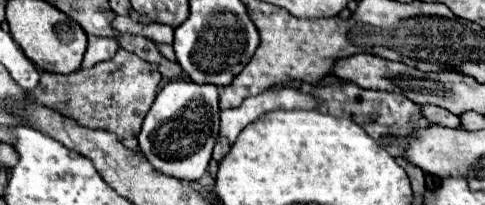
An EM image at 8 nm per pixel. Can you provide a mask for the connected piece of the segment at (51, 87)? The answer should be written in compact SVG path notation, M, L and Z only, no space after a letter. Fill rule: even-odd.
M118 49L114 59L102 61L92 69L78 69L70 75L42 73L38 87L26 91L24 103L40 103L74 119L82 127L110 131L124 147L138 149L138 133L154 103L160 81L162 75L154 63L144 61L126 49Z

